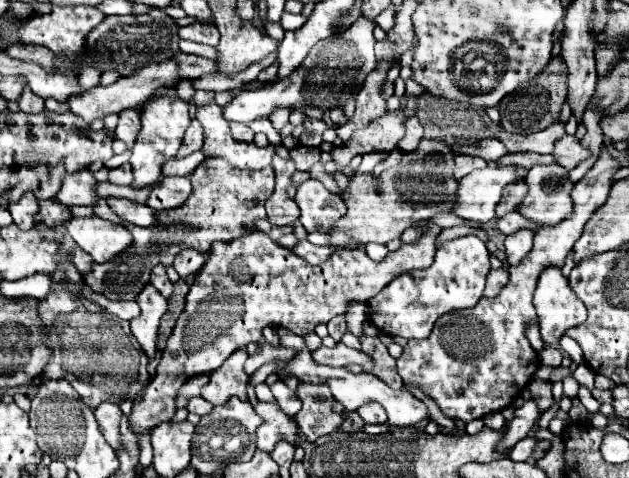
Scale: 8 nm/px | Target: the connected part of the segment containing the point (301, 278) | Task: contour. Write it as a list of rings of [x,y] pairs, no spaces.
[[[430,224],[428,232],[416,244],[402,244],[402,248],[398,252],[390,252],[380,264],[370,260],[362,248],[354,248],[354,250],[338,248],[326,262],[322,262],[320,266],[312,266],[306,260],[302,260],[300,256],[296,256],[290,248],[276,244],[268,234],[256,232],[256,230],[240,236],[232,242],[214,242],[208,252],[208,260],[204,262],[202,270],[196,274],[196,280],[192,282],[190,290],[186,294],[184,310],[182,310],[180,318],[176,320],[176,326],[166,342],[162,360],[156,368],[156,376],[148,382],[142,402],[132,408],[130,422],[132,422],[134,432],[148,430],[162,422],[172,420],[172,416],[176,412],[176,396],[178,396],[178,390],[184,384],[184,380],[204,374],[204,372],[214,372],[216,368],[220,368],[226,362],[226,358],[234,350],[250,343],[260,343],[264,326],[282,326],[282,328],[292,330],[298,336],[304,336],[306,332],[314,332],[314,326],[318,322],[328,322],[334,316],[344,314],[346,304],[350,300],[368,302],[372,298],[372,294],[378,294],[378,290],[382,290],[382,286],[390,284],[396,276],[400,276],[408,270],[418,270],[418,268],[430,266],[434,260],[434,254],[436,254],[434,238],[438,232],[440,232],[440,228],[436,224]]]

